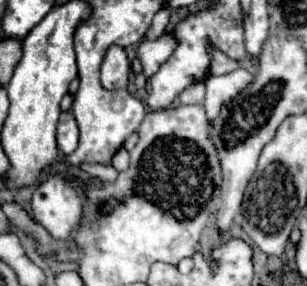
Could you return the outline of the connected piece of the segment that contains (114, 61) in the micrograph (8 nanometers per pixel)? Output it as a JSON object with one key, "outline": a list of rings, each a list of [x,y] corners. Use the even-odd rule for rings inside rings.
{"outline":[[[111,46],[101,64],[101,84],[107,90],[127,88],[129,74],[131,74],[131,64],[127,60],[125,50],[119,46]]]}

